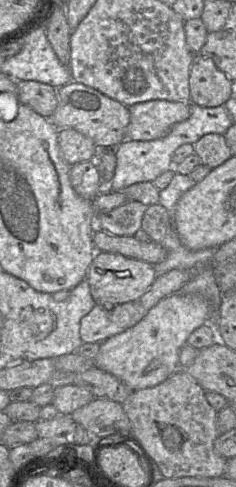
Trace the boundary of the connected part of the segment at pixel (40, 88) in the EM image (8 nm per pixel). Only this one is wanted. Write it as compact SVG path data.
M37 81L18 82L18 98L39 115L50 118L58 106L56 88Z

